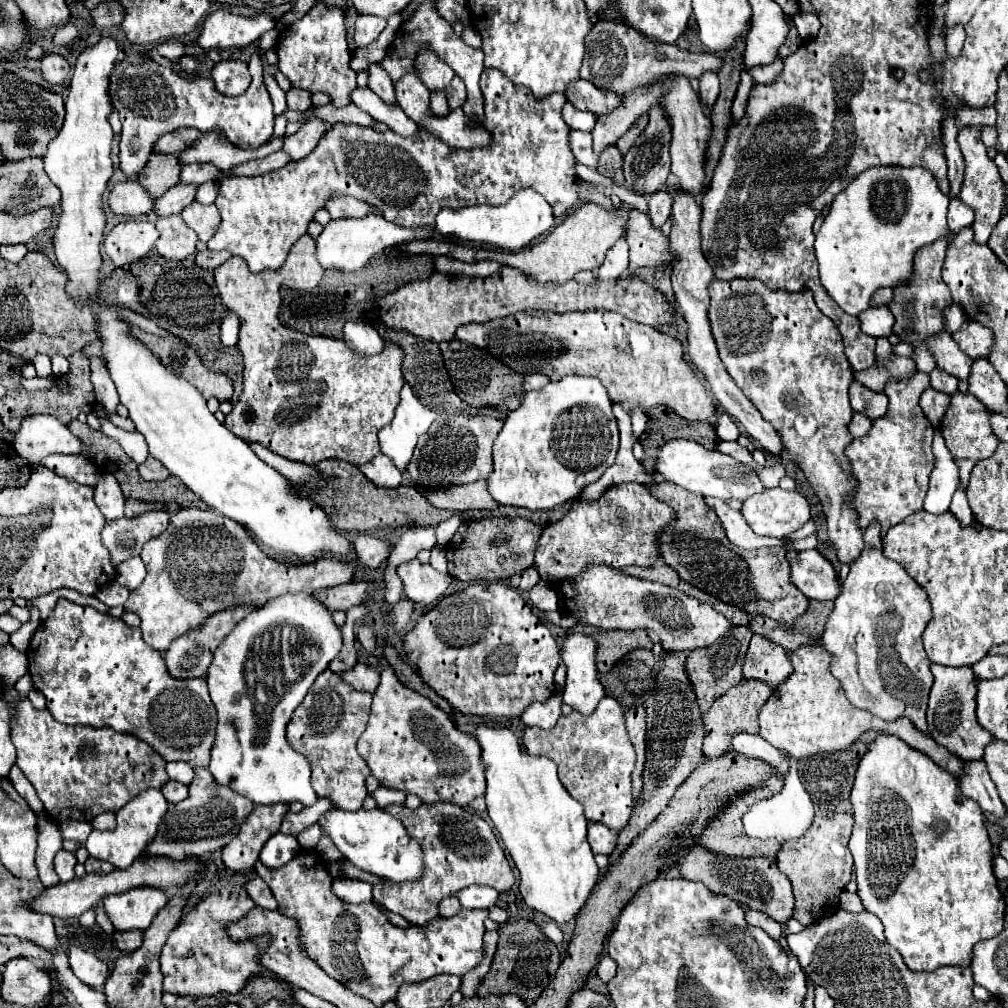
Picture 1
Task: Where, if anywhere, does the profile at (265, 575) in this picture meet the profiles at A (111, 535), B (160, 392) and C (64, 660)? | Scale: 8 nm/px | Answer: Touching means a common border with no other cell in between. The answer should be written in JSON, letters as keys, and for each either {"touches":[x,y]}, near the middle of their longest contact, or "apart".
{"A":{"touches":[155,537]},"B":{"touches":[232,520]},"C":{"touches":[149,645]}}

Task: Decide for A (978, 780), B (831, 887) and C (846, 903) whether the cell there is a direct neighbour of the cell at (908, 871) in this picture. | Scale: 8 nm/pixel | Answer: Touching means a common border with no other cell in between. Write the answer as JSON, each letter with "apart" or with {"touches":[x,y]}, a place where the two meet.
{"A":{"touches":[970,797]},"B":{"touches":[848,845]},"C":{"touches":[861,901]}}

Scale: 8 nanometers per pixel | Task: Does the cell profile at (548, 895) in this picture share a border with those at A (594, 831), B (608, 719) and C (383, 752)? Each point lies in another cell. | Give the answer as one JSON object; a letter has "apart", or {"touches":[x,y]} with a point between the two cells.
{"A":{"touches":[587,839]},"B":{"touches":[559,779]},"C":{"touches":[482,764]}}

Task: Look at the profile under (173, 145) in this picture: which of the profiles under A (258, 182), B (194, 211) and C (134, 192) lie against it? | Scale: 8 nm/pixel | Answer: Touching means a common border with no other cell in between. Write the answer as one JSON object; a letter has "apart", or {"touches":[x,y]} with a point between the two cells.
{"A":"apart","B":"apart","C":"apart"}

